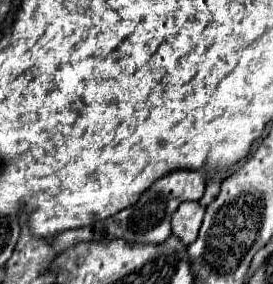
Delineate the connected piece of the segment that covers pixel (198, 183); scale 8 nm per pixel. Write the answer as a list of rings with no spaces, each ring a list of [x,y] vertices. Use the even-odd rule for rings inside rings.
[[[176,169],[176,171],[170,171],[170,173],[162,175],[162,179],[156,179],[154,185],[150,185],[140,195],[138,203],[118,211],[116,215],[112,215],[112,217],[108,217],[104,221],[96,221],[94,225],[62,231],[60,235],[54,237],[52,245],[54,245],[54,249],[58,253],[62,253],[66,247],[76,245],[80,241],[126,239],[126,241],[142,241],[142,243],[160,243],[166,237],[170,237],[170,233],[172,233],[170,217],[178,209],[178,205],[182,201],[196,201],[196,199],[200,199],[202,193],[204,193],[204,185],[206,185],[206,177],[200,171],[196,171],[196,169]]]

